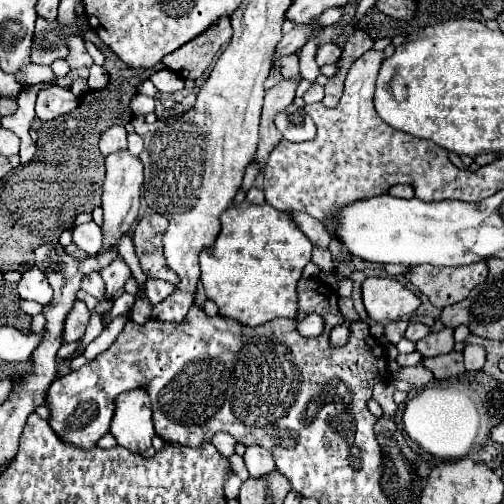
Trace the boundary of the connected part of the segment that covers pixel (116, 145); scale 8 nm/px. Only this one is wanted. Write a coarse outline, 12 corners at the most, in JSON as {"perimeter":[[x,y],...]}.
{"perimeter":[[109,127],[101,133],[99,149],[103,155],[125,149],[125,129]]}

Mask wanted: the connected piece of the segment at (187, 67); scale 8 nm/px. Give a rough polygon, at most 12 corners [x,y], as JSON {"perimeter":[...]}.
{"perimeter":[[219,17],[201,35],[163,63],[183,79],[207,71],[231,39],[229,17]]}

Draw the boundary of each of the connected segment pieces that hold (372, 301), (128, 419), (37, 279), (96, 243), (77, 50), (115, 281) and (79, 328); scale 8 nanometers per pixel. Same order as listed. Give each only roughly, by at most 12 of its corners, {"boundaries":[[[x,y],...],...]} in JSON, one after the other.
{"boundaries":[[[369,277],[363,303],[373,321],[413,315],[419,297],[393,277]],[[149,395],[117,399],[111,435],[131,453],[151,447]],[[39,267],[21,275],[17,293],[41,305],[53,299],[53,289]],[[95,221],[73,227],[73,243],[87,255],[103,247]],[[81,37],[69,39],[67,63],[71,69],[93,65]],[[121,257],[101,271],[105,295],[115,297],[131,277]],[[75,301],[65,319],[67,343],[85,335],[89,311],[85,301]]]}

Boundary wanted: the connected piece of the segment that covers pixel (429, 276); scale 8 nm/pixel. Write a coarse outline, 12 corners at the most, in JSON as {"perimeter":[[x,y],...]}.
{"perimeter":[[485,261],[413,267],[407,275],[437,309],[467,298]]}

